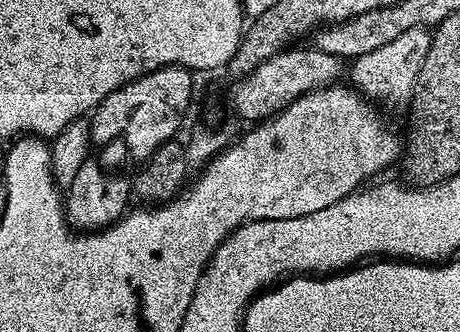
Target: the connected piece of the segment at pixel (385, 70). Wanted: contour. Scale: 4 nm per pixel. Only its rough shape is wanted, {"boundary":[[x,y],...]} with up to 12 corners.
{"boundary":[[404,35],[353,58],[348,77],[371,102],[409,102],[432,36]]}

